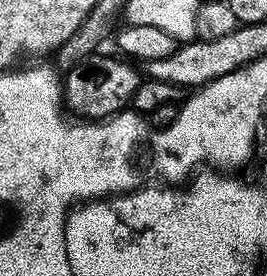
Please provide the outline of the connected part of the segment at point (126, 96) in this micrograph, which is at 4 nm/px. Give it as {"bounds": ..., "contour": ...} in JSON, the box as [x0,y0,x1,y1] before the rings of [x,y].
{"bounds":[62,51,145,121],"contour":[[[100,51],[81,59],[81,63],[66,70],[65,78],[62,80],[63,99],[66,108],[76,118],[102,121],[105,117],[114,117],[116,113],[126,110],[131,105],[137,87],[145,79],[144,74],[139,74],[138,64],[122,56],[114,56],[110,57],[107,51]]]}

